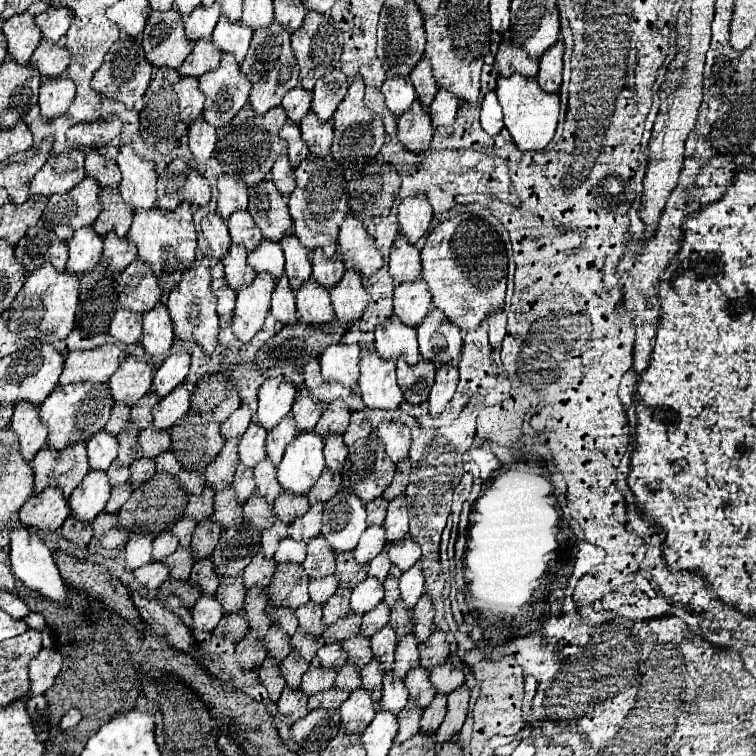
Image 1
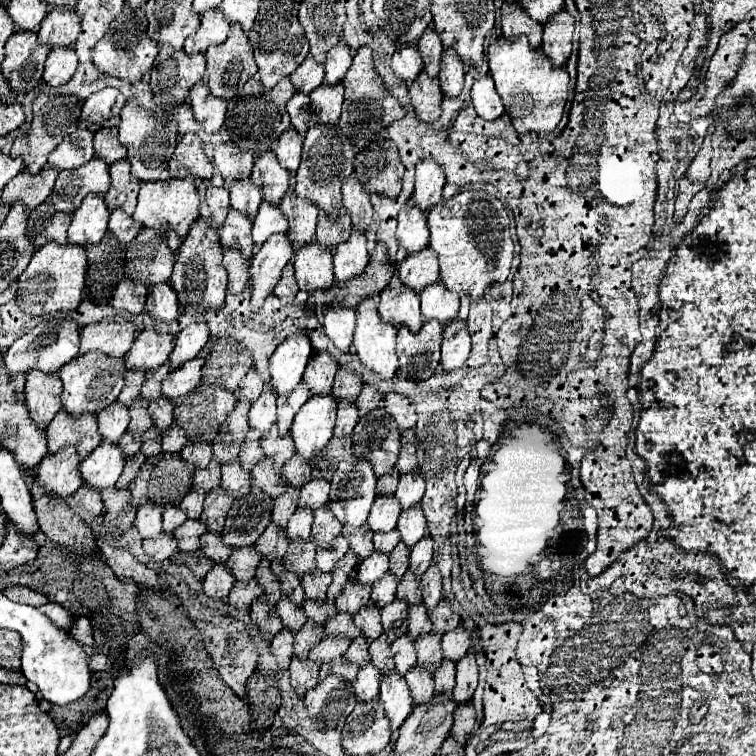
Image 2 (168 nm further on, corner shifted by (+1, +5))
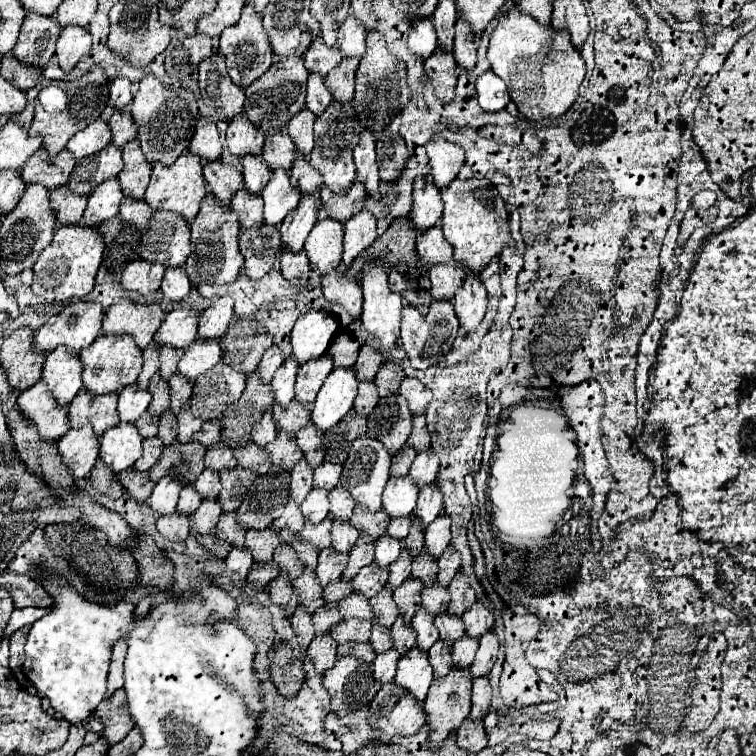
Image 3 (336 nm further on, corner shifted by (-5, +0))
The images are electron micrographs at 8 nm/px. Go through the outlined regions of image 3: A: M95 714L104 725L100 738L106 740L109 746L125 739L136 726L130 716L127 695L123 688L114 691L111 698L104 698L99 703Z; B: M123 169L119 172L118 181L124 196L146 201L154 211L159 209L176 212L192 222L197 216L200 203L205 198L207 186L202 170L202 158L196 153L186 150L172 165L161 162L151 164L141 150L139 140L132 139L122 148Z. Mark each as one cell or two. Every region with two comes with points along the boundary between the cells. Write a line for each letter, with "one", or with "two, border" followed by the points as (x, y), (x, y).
A: one
B: two, border (152, 164), (148, 184), (143, 194), (144, 197)

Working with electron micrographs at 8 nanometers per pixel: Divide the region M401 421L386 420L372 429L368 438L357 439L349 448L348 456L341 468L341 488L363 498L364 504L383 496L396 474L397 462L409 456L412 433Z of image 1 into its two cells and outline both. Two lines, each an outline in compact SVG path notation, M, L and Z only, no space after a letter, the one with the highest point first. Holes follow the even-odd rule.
M386 420L380 422L377 426L377 435L384 443L385 449L392 461L400 462L406 456L409 456L409 450L412 443L412 433L408 426L401 421Z
M377 428L372 429L368 438L357 439L349 448L348 456L341 468L341 488L363 498L364 504L370 503L376 497L383 496L384 490L390 486L396 474L396 469L397 462L392 461L387 454L384 443L377 435Z

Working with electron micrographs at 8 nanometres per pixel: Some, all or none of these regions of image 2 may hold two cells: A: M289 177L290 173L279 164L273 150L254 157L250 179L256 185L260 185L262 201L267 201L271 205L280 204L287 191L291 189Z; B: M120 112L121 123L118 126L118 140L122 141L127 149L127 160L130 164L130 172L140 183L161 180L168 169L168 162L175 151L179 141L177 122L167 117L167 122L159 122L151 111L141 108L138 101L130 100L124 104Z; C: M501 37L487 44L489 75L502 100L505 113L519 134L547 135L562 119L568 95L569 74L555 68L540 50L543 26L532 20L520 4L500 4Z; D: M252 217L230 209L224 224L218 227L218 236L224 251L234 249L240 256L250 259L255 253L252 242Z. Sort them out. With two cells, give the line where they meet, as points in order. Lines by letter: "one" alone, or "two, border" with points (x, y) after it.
A: one
B: one
C: two, border (500, 38), (514, 40), (523, 36), (532, 48), (539, 49)
D: one

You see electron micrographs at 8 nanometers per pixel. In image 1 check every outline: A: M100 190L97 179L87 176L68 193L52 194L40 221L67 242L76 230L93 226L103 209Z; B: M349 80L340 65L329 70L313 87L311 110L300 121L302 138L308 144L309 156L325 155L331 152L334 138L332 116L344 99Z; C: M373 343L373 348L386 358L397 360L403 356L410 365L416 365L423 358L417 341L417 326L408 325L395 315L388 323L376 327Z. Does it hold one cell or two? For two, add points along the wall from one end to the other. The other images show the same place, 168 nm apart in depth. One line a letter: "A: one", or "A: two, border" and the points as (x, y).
A: one
B: two, border (311, 111), (323, 121), (331, 118)
C: one

